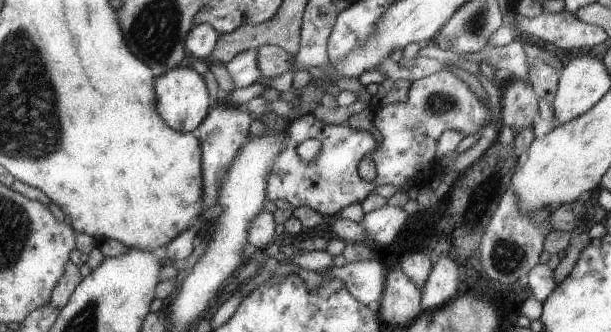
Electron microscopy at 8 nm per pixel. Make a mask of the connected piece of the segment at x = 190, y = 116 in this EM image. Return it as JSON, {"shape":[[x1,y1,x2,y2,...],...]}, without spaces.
{"shape":[[186,63,171,68,171,71,165,72,155,80,155,98,162,119,177,132,192,132,197,126,201,126,211,106,204,78]]}

